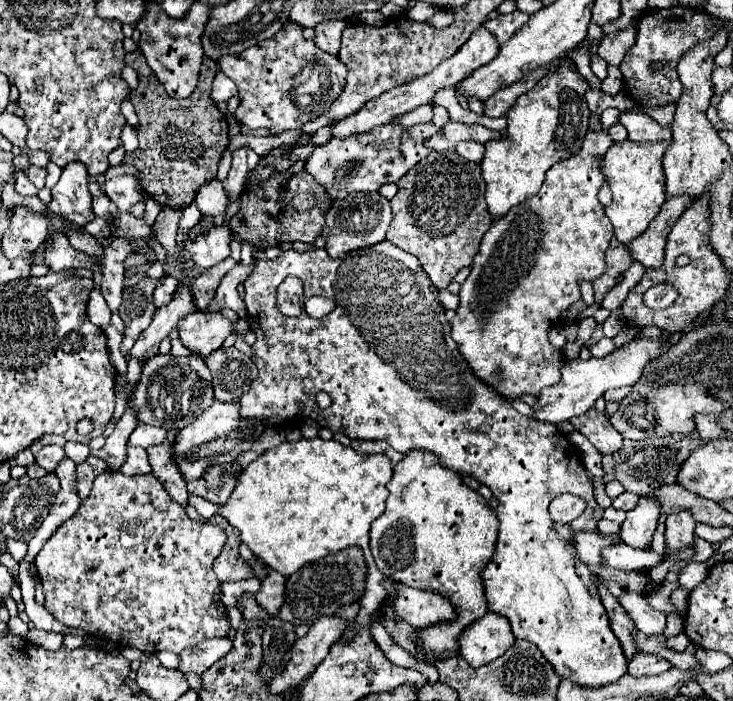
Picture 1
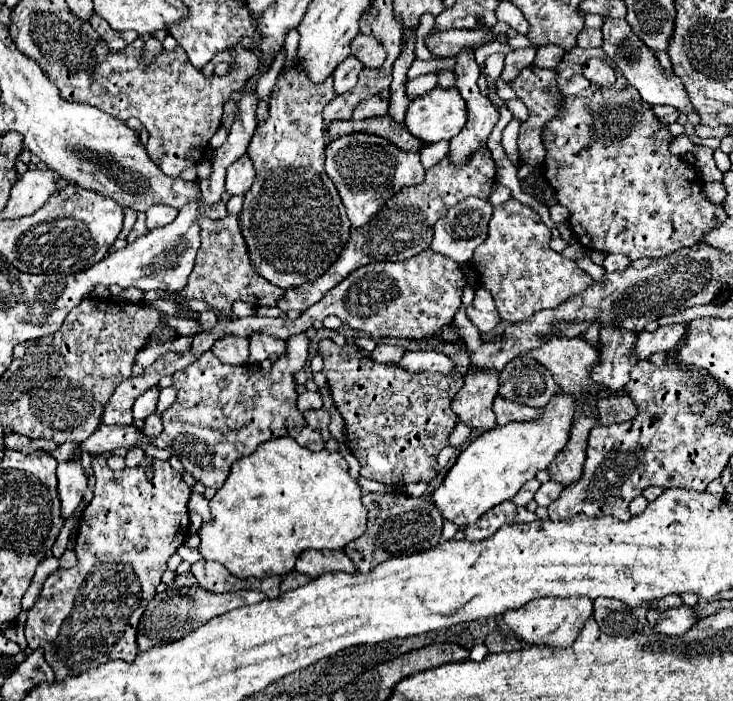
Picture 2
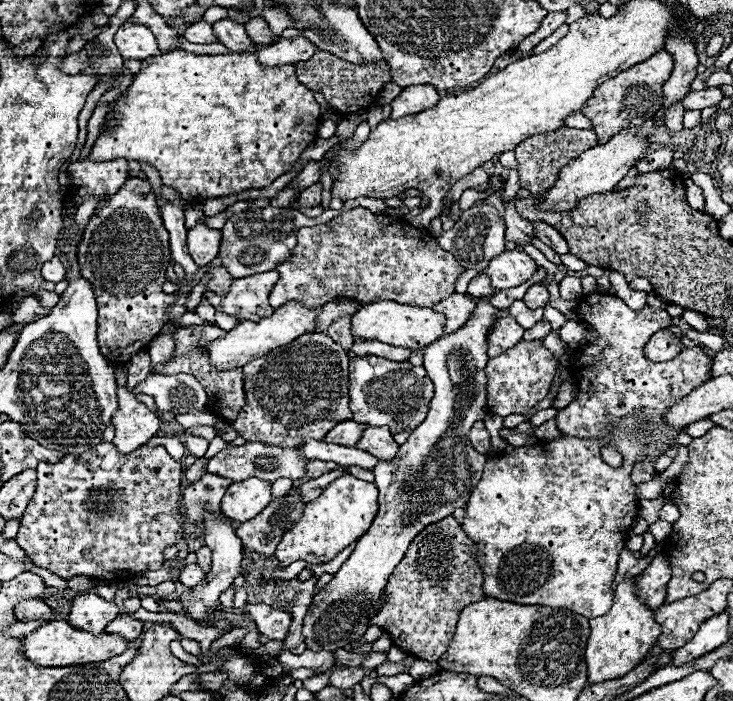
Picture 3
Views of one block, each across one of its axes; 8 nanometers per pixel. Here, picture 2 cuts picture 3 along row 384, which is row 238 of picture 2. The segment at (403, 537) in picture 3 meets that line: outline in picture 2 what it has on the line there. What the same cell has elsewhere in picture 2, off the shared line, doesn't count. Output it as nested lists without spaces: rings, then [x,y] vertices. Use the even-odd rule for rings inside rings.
[[[466,198],[464,202],[458,202],[456,206],[452,206],[434,226],[434,240],[430,244],[430,248],[438,254],[444,254],[448,258],[452,258],[458,264],[468,264],[472,260],[474,248],[480,246],[486,240],[486,232],[488,232],[488,222],[492,218],[492,206],[488,200],[482,198]]]

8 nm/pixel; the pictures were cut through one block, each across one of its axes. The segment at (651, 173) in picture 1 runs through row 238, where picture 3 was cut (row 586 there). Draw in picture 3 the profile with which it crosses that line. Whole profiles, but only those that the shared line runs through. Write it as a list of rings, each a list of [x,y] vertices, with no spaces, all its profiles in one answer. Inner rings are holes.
[[[626,580],[616,586],[614,602],[604,616],[590,620],[590,638],[586,648],[586,666],[588,666],[588,684],[602,684],[608,680],[622,678],[634,666],[644,660],[650,650],[656,646],[660,636],[660,624],[652,618],[648,610],[634,594],[634,580]]]

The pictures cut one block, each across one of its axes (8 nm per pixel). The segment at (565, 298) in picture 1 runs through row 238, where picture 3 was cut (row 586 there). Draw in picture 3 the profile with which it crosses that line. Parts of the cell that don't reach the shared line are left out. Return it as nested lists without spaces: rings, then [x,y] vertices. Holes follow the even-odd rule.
[[[626,416],[612,434],[600,440],[562,436],[560,440],[514,448],[512,454],[490,458],[484,466],[482,480],[476,484],[464,506],[462,522],[462,528],[474,540],[478,550],[478,564],[484,572],[484,594],[514,604],[568,608],[586,618],[606,614],[614,598],[612,580],[618,554],[638,516],[632,468],[642,460],[642,450],[648,440],[652,440],[652,436],[642,430],[642,422]],[[606,444],[614,444],[622,452],[624,464],[620,468],[612,468],[602,460],[600,448]]]

